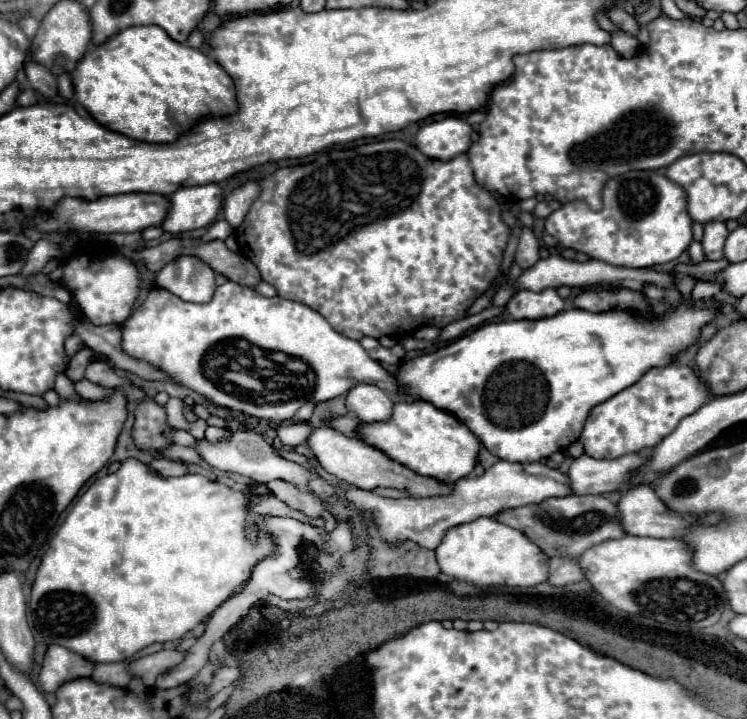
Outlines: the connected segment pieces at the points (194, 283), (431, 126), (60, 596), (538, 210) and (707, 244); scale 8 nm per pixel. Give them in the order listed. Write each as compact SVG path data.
M179 256L157 274L157 286L187 302L207 302L215 292L215 272L197 256Z
M448 115L441 122L427 122L417 132L417 148L431 158L451 160L471 146L471 126L464 118Z
M133 458L125 460L115 474L97 478L87 488L87 492L77 500L77 504L71 508L65 522L53 536L49 550L43 554L39 570L37 570L37 578L33 582L31 602L29 602L31 612L33 612L33 626L39 630L39 634L43 636L47 644L63 646L75 654L85 656L91 662L121 662L121 660L135 656L139 650L143 650L145 646L153 642L179 640L185 632L189 632L201 620L211 616L229 598L229 594L245 578L251 576L251 568L255 566L255 560L259 560L259 556L267 556L267 552L271 552L271 540L255 540L255 526L247 528L247 520L253 518L251 502L253 502L253 496L235 492L223 484L207 480L205 476L185 474L179 478L163 478L139 460L133 460Z
M552 200L549 202L542 201L535 206L535 210L533 210L533 214L537 216L537 218L547 218L551 212L561 207L559 202Z
M707 222L705 224L705 236L703 236L703 250L709 260L721 260L723 258L723 246L729 236L729 230L723 222Z

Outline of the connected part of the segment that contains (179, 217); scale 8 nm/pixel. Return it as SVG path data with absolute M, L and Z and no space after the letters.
M219 184L181 188L169 200L171 210L161 228L171 234L181 234L213 224L223 204L223 188Z

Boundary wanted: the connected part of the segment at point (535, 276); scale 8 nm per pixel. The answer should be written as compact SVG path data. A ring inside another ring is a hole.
M549 256L547 260L539 260L539 264L535 264L535 268L529 268L523 272L523 276L519 280L515 280L515 288L517 290L533 290L533 292L539 292L543 288L557 288L557 286L563 286L567 284L569 288L589 288L589 286L595 286L595 284L601 284L601 286L623 286L623 288L629 288L629 290L643 290L645 284L655 284L659 288L673 288L675 286L675 280L671 274L667 272L655 272L655 270L631 270L631 268L617 268L617 266L611 266L611 264L605 264L605 262L599 262L599 260L589 260L585 264L581 262L575 262L575 260L565 260L563 256Z

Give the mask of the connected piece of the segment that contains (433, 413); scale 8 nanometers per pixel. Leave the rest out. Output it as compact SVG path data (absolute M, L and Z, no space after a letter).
M427 400L395 402L393 414L387 422L359 422L357 432L365 444L381 450L399 464L421 476L433 476L447 484L455 484L459 478L469 476L479 454L477 436L461 420L435 408Z

